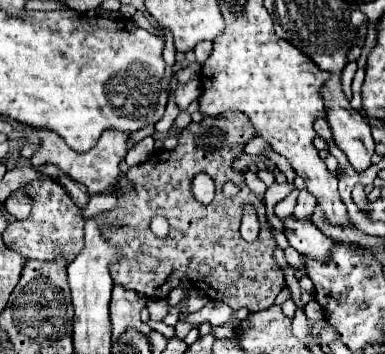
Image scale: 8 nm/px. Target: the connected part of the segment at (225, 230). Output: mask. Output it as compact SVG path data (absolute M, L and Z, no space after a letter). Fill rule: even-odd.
M227 111L227 115L219 115L219 119L203 117L201 123L191 123L181 131L177 147L161 165L149 165L149 161L145 161L121 177L117 185L119 205L107 215L107 219L113 219L121 227L113 233L103 233L123 251L123 257L111 267L115 283L153 299L165 299L169 291L187 277L209 299L219 299L233 309L247 307L249 311L261 311L273 305L285 285L283 269L273 257L277 243L267 225L265 207L261 207L261 201L245 185L243 171L233 169L233 161L243 155L243 147L253 137L255 127L251 127L251 121L241 111ZM197 173L207 173L215 181L215 199L209 205L201 205L193 197L191 183ZM225 181L235 181L241 187L237 197L227 199L221 193ZM245 203L257 207L261 223L259 237L253 243L239 235L241 209ZM153 215L167 217L171 231L165 239L157 239L151 233L149 221Z

